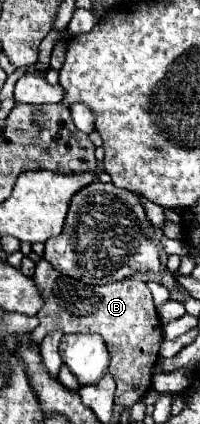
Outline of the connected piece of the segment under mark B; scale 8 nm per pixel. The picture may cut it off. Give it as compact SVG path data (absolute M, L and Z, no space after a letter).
M44 258L36 264L32 278L44 298L44 306L38 312L40 326L32 332L38 346L48 332L100 332L110 352L110 374L116 380L116 398L120 406L132 406L146 396L152 388L152 372L158 362L158 350L162 342L162 324L158 322L152 292L146 282L118 280L104 286L86 286L74 278L64 278Z

